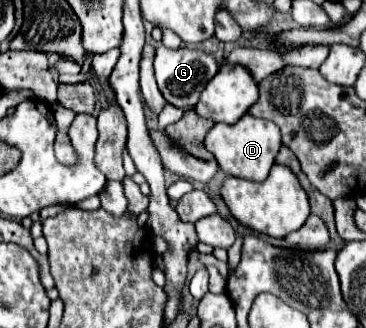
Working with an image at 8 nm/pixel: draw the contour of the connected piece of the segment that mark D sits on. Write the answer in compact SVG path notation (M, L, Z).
M245 114L235 124L215 124L205 136L205 148L217 158L225 174L263 182L269 176L269 170L281 148L281 130L271 120L259 120L251 114Z

